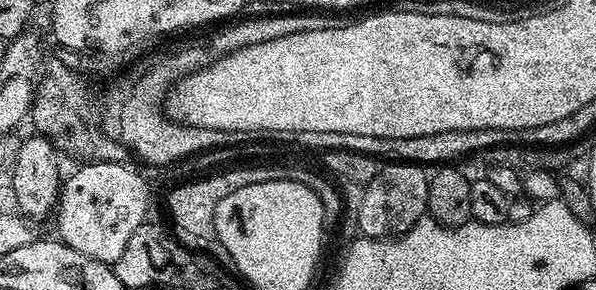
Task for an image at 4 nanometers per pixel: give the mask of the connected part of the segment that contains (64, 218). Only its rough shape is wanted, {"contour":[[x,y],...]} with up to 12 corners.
{"contour":[[88,161],[61,184],[56,237],[117,262],[147,220],[149,186]]}

